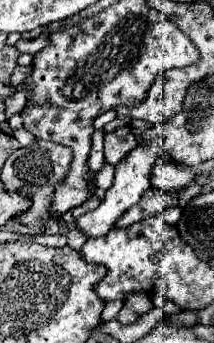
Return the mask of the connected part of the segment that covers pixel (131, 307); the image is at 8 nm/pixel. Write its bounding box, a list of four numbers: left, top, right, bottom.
[118,291,154,325]

